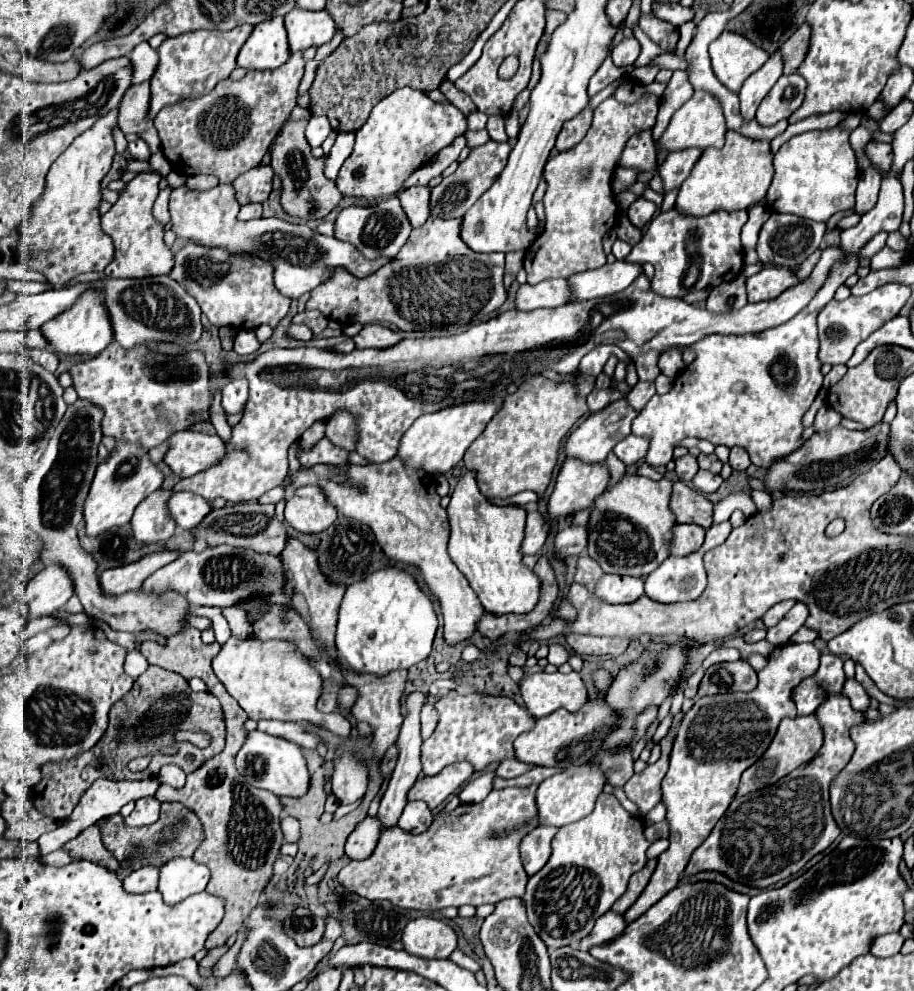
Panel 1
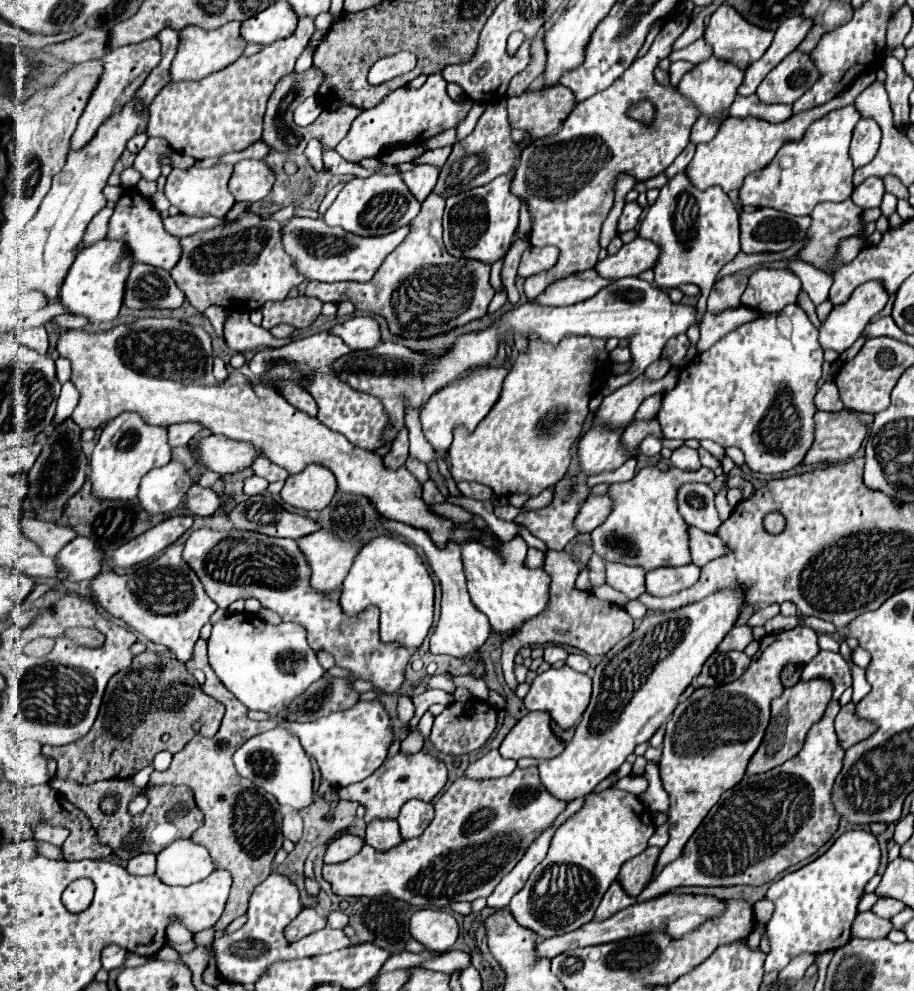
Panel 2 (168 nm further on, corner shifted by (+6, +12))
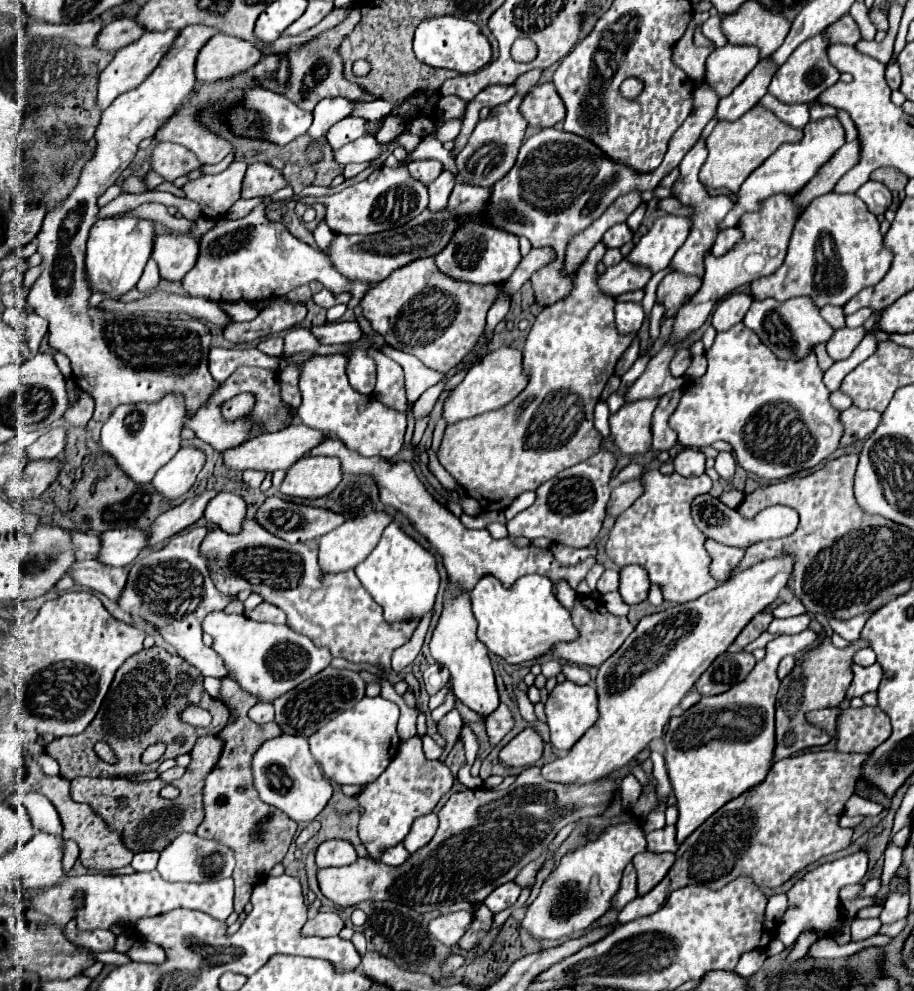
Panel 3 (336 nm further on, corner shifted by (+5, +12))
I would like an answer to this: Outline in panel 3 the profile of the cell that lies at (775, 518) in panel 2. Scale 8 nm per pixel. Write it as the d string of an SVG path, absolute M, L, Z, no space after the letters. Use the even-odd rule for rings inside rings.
M702 494L694 498L692 502L692 518L696 526L712 540L726 544L726 546L736 546L736 548L748 548L748 544L756 544L762 540L776 540L792 534L798 526L798 516L796 510L788 506L770 506L758 512L754 518L744 518L740 516L738 510L724 506L718 498L712 498L710 494Z

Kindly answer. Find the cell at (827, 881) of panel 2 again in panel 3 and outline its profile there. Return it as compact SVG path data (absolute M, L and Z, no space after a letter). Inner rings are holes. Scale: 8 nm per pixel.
M864 850L850 854L846 858L834 860L830 864L822 864L818 868L814 868L812 872L808 872L802 880L798 880L792 890L788 892L788 900L790 900L790 908L786 910L786 914L782 916L780 924L778 924L778 938L790 946L800 932L804 930L826 930L826 932L836 932L842 924L840 918L840 900L838 900L838 890L846 884L858 884L862 882L864 874L868 870L868 856Z

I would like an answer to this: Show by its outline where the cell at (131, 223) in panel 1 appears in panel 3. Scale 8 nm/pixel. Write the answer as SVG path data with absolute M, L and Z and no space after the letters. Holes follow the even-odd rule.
M156 234L152 258L160 268L160 278L182 280L186 272L196 264L196 252L200 252L198 238Z

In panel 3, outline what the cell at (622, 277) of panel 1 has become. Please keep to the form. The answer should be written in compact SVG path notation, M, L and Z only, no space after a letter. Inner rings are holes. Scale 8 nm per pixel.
M662 216L652 224L648 234L640 238L626 260L644 264L652 272L660 272L670 264L676 250L684 244L690 228L692 220L688 216Z

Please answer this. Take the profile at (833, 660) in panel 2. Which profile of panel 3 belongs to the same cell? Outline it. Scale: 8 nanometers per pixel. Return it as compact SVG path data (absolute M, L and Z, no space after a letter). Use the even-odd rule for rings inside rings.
M876 662L876 664L872 664L872 666L868 666L868 668L862 668L862 666L854 664L854 666L852 666L852 670L854 670L854 680L852 680L850 688L848 688L846 698L864 696L866 692L876 692L876 688L880 686L882 674L884 674L878 662Z

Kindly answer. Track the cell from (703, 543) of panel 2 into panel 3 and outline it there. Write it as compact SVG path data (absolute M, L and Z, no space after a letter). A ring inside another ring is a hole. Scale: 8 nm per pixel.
M708 540L706 542L706 550L712 556L710 574L718 582L726 582L730 578L730 574L734 572L736 564L740 564L740 560L744 558L744 550L732 548L732 546L724 546L724 544L716 542L716 540Z

